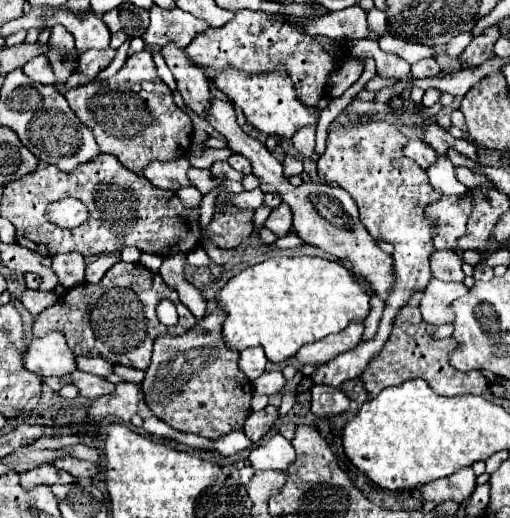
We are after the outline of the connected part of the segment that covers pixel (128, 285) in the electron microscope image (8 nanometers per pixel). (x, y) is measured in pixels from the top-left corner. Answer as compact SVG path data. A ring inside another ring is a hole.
M114 264L98 284L78 284L66 290L58 302L36 316L34 334L44 336L52 330L62 332L68 338L76 356L100 356L112 364L146 370L152 356L152 346L160 336L178 336L196 324L194 314L180 302L176 290L170 290L160 274L146 270L142 264ZM160 300L172 300L178 308L178 324L164 326L156 318L156 306Z

